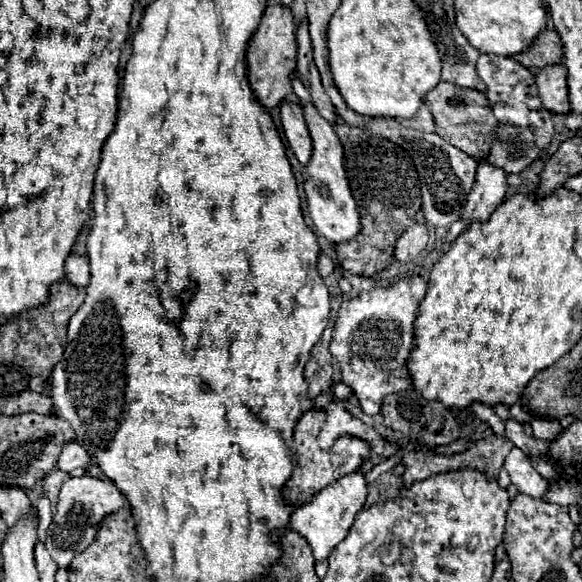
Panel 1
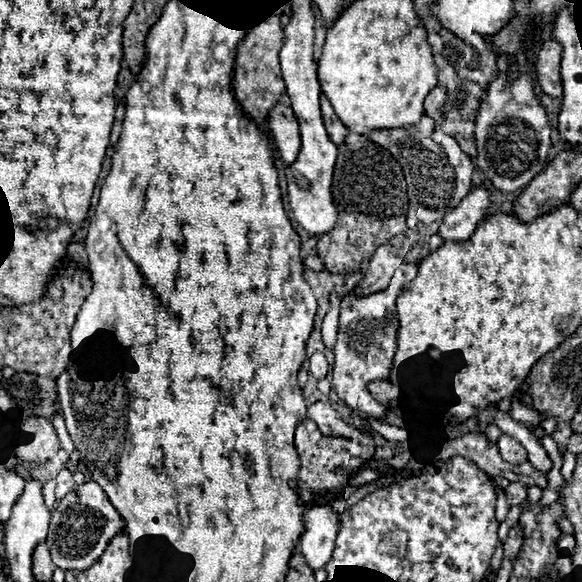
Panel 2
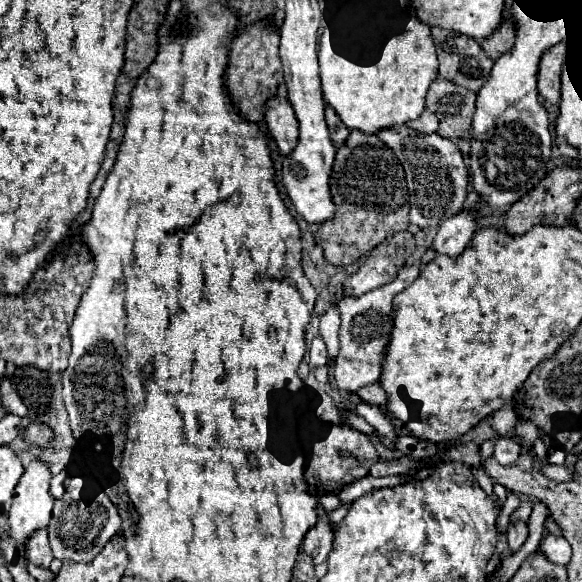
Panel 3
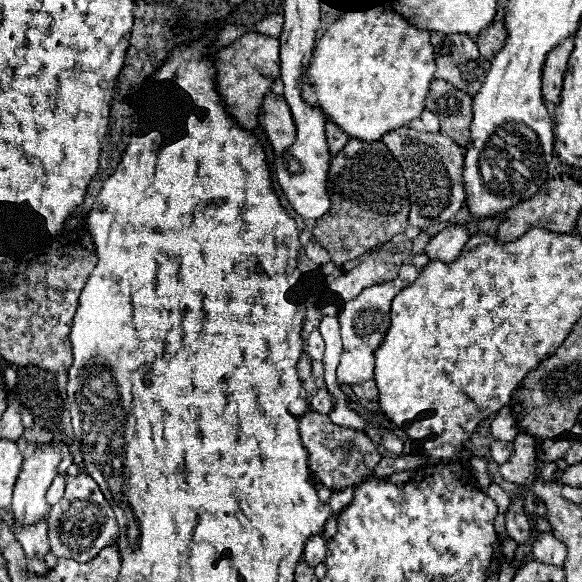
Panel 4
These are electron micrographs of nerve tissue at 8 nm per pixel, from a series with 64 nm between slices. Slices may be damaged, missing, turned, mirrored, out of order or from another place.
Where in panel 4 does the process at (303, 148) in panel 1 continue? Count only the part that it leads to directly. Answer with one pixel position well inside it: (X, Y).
(276, 116)

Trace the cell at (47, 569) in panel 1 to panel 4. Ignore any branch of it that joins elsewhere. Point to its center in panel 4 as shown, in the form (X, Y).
(35, 543)

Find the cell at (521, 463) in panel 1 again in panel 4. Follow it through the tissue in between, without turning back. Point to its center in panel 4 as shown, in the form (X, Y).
(501, 451)

